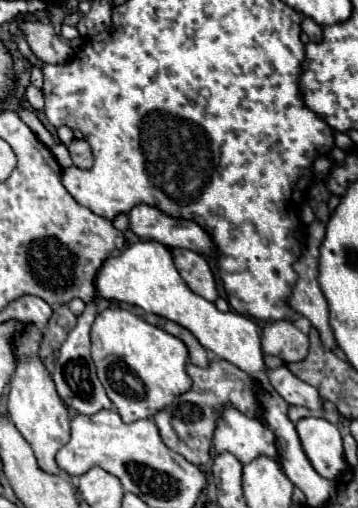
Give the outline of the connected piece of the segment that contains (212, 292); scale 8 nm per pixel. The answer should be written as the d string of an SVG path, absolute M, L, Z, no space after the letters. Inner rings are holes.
M172 248L170 254L172 254L174 264L176 264L180 276L184 278L184 282L196 294L214 302L218 298L218 290L216 290L216 280L214 280L208 260L202 254L196 254L196 252L184 250L184 248Z

